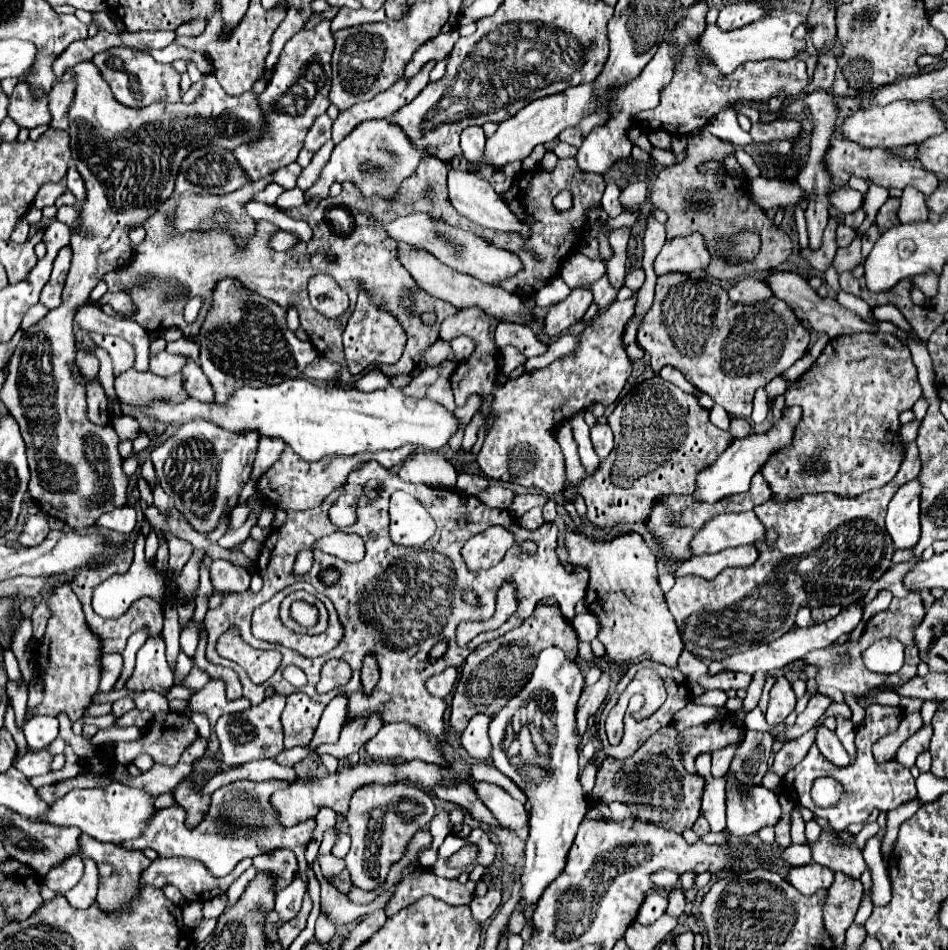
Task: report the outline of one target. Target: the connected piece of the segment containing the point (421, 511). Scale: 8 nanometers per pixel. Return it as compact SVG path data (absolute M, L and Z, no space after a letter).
M402 490L395 491L390 498L389 509L392 505L403 506L402 509L389 510L390 519L393 519L390 520L393 543L413 547L423 545L433 537L435 523L431 515L411 494Z

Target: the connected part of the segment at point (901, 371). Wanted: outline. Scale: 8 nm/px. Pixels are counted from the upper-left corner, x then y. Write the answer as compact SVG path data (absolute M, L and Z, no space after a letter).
M857 333L829 341L813 367L803 373L783 397L787 407L801 407L803 417L795 427L791 449L773 453L761 469L773 489L773 497L777 501L791 501L805 493L823 491L855 497L869 489L887 485L899 471L905 453L905 443L899 439L899 415L911 409L921 397L921 385L917 381L917 369L911 361L909 349L897 337L891 333Z

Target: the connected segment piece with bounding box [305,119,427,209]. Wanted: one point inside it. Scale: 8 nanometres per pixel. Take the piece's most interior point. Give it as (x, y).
(378, 145)

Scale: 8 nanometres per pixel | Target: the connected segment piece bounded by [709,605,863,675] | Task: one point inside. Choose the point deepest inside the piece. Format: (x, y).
(797, 643)

